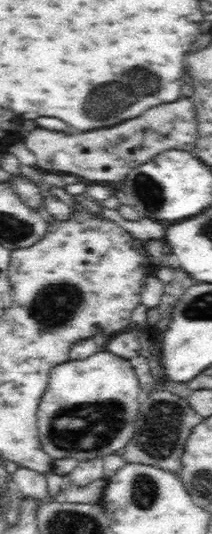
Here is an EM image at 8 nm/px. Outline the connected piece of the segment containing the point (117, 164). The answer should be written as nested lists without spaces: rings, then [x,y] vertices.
[[[182,98],[177,101],[161,104],[160,106],[148,109],[142,116],[121,122],[119,125],[107,129],[98,129],[82,133],[74,133],[70,138],[68,134],[56,134],[44,128],[36,128],[28,134],[26,142],[28,151],[36,157],[36,167],[45,172],[66,173],[86,179],[88,183],[116,182],[125,179],[129,169],[136,168],[136,165],[150,160],[158,152],[168,149],[188,149],[192,150],[196,144],[196,122],[192,122],[192,101],[190,98]]]

